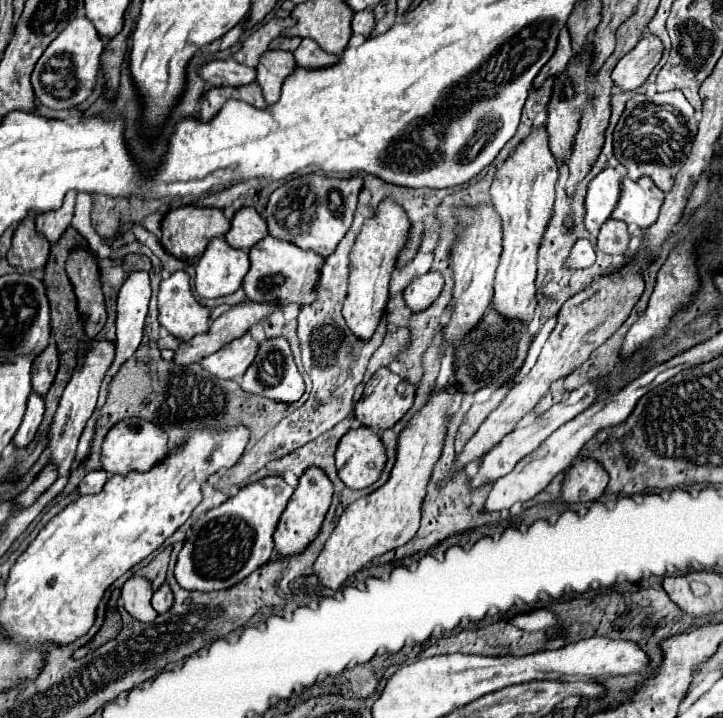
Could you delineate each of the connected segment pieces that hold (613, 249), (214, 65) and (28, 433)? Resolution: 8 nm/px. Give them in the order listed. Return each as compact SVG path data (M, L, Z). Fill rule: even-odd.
M606 220L602 224L598 234L598 250L602 250L604 254L622 256L628 250L628 242L630 242L630 234L626 222Z
M212 60L198 66L198 74L212 86L244 86L256 78L256 70L238 64L236 60Z
M32 392L28 398L28 408L26 408L24 420L14 436L16 446L26 446L34 438L34 434L42 422L42 416L44 416L44 398L38 396L36 392Z

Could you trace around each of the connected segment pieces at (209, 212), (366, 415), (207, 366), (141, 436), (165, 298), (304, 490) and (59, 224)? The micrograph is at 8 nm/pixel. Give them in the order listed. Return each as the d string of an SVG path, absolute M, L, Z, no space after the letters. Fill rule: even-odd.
M180 206L176 210L170 210L164 220L162 220L162 236L160 236L160 244L164 246L164 250L180 260L194 260L200 258L206 244L216 238L216 236L224 236L230 228L230 220L226 226L226 216L222 214L222 210L218 208L200 208L200 206Z
M394 376L382 378L376 388L354 404L354 416L362 426L386 430L392 428L412 406L416 386L400 378L394 384Z
M244 334L220 348L216 354L202 358L200 366L216 378L238 378L252 364L256 350L258 342L250 334Z
M124 418L118 424L114 424L110 428L110 432L106 434L104 442L102 442L102 468L108 474L126 474L130 470L150 470L154 464L158 464L170 450L168 444L168 436L158 430L158 426L154 426L148 420L142 418Z
M178 270L160 282L158 322L184 342L208 330L210 310L200 306L192 296L190 276L184 270Z
M308 466L304 470L304 474L298 478L298 486L286 506L286 510L280 516L278 528L274 532L274 546L278 550L278 556L290 556L296 552L302 552L308 542L314 540L314 536L318 534L322 520L330 508L332 502L332 482L328 480L326 472L318 466Z
M70 192L64 198L64 204L60 210L54 210L50 214L36 216L36 230L48 240L48 242L58 242L62 232L70 226L72 214L74 214L74 204L76 204L76 194Z

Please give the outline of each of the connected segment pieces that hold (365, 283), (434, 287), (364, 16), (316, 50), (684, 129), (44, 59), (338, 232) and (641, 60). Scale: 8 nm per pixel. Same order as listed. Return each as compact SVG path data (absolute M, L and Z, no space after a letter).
M382 202L378 208L378 214L366 222L362 232L356 238L354 250L352 250L352 274L348 280L348 298L344 302L342 314L346 318L346 324L350 330L366 340L374 334L380 316L384 314L386 302L388 302L388 286L390 286L390 274L396 264L398 250L404 246L408 234L408 218L400 206L394 202Z
M428 272L420 278L416 278L406 290L404 290L404 302L412 312L426 310L440 294L444 286L444 278L438 272Z
M370 8L362 10L362 12L356 12L354 18L352 18L352 32L368 36L372 32L374 24L376 24L376 20L374 20L374 14L372 14Z
M304 38L302 44L294 50L294 58L296 58L298 66L322 68L322 64L328 62L332 56L328 56L312 38Z
M680 90L658 92L654 96L636 94L626 102L626 108L616 124L614 156L626 166L632 180L650 176L662 192L668 192L674 184L674 176L682 168L682 162L688 158L696 126L694 108Z
M78 16L74 22L70 22L46 48L46 52L36 62L36 68L32 72L32 88L40 104L64 110L82 104L96 86L96 76L100 70L100 56L104 52L104 42L100 40L98 32L94 30L94 24Z
M306 174L306 176L286 180L280 188L274 190L274 194L268 200L268 206L264 212L268 232L274 238L292 242L302 250L310 250L326 258L336 250L338 242L350 230L360 190L362 190L360 176L340 180L340 178Z
M656 36L642 38L632 52L628 52L614 68L612 82L616 90L636 90L644 84L652 68L658 64L662 56L662 42Z

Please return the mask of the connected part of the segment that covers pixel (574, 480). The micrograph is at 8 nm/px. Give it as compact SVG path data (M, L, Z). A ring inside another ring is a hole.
M574 458L568 474L564 476L560 498L564 502L594 502L602 496L608 474L594 458Z

